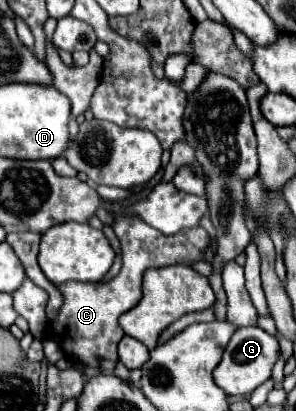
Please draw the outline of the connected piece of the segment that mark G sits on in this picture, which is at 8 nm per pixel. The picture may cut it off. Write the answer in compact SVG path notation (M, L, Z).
M244 327L238 329L232 339L228 341L222 361L218 363L218 367L214 369L214 383L226 393L226 395L248 395L252 393L258 385L262 385L270 375L272 375L272 367L276 363L278 357L278 339L268 335L264 329L260 327Z

